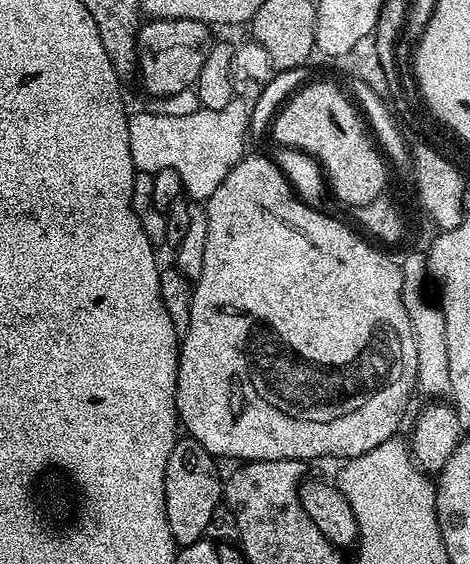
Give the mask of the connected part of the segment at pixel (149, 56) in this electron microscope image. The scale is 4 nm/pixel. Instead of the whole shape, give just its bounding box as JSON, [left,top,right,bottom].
[136,19,215,98]

